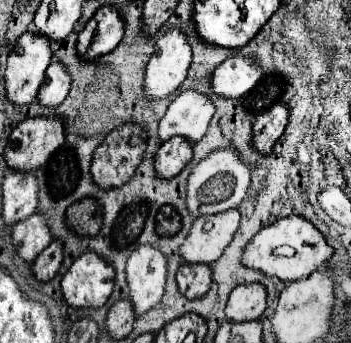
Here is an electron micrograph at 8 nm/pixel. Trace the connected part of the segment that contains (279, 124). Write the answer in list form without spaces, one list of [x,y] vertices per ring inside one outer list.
[[[276,102],[268,110],[256,116],[254,120],[254,146],[262,154],[268,154],[274,146],[274,142],[282,136],[286,124],[288,124],[290,108],[286,102]]]

